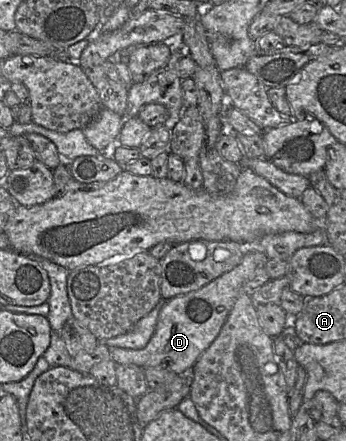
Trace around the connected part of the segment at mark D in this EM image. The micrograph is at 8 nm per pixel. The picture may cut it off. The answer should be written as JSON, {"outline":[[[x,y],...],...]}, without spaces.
{"outline":[[[246,248],[241,262],[232,270],[223,273],[210,283],[204,285],[196,291],[190,291],[185,294],[175,296],[167,301],[161,308],[155,331],[148,342],[142,349],[126,349],[120,347],[109,348],[111,359],[116,364],[134,364],[141,368],[146,367],[163,367],[177,375],[184,373],[187,369],[191,369],[200,355],[219,334],[228,314],[234,306],[238,295],[246,290],[249,294],[251,291],[246,289],[246,283],[253,277],[254,271],[259,266],[265,266],[267,256],[254,248]]]}

